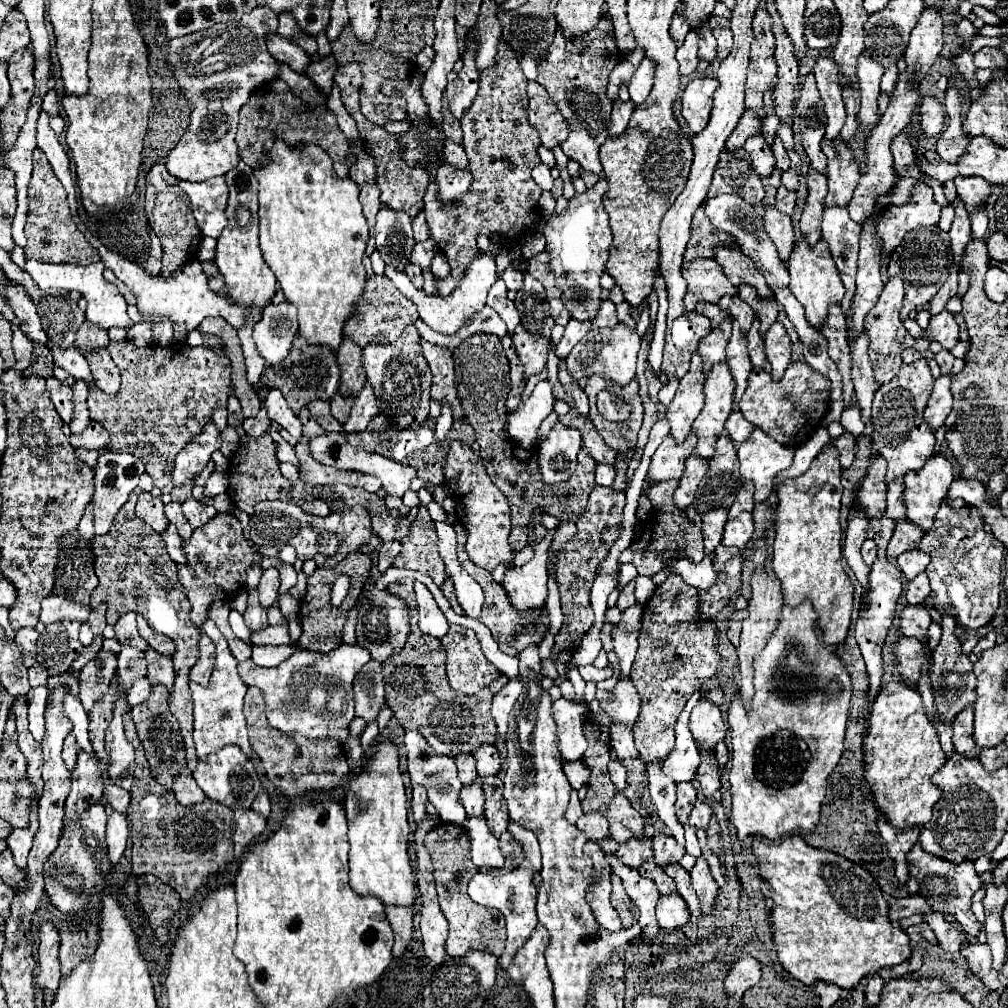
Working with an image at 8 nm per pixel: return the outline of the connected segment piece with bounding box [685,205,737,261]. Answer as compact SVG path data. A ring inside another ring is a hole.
M701 205L695 211L693 223L691 223L691 239L685 249L685 261L691 261L695 257L713 257L713 251L717 245L737 247L737 241L731 235L725 235L725 231L717 231L715 225L711 225L703 209L705 207Z

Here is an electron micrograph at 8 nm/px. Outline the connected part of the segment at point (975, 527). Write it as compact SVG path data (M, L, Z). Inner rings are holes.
M945 501L941 503L934 524L919 543L919 549L931 555L927 577L931 581L931 595L925 605L935 605L939 613L957 617L963 629L979 629L991 621L999 607L1001 593L1001 561L1005 547L991 533L983 529L985 521L977 509L953 511Z

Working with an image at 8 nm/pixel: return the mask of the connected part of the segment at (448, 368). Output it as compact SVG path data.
M421 339L421 347L423 347L423 357L427 359L431 373L433 373L431 399L437 403L449 403L449 407L453 411L453 419L461 421L463 407L461 407L459 395L457 395L457 381L455 381L451 351L437 347L437 345L431 345L423 339Z

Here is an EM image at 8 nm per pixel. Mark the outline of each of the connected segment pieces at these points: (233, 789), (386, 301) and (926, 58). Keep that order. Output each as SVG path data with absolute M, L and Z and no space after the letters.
M227 745L219 753L201 759L197 763L197 769L193 771L193 777L195 777L197 785L207 793L209 799L213 799L217 803L223 803L231 809L251 807L255 797L261 791L261 783L259 783L259 777L255 773L255 767L251 763L251 759L247 759L237 745Z
M377 275L367 279L365 293L361 297L361 303L357 305L357 313L347 319L343 335L353 339L361 349L365 349L369 343L393 343L401 335L401 331L407 325L411 325L417 317L419 315L413 303L409 303L409 299L405 299L405 295L401 295L401 291L397 291L397 287L389 283L389 279Z
M925 9L919 23L911 31L911 39L905 51L907 67L913 69L913 85L917 87L921 79L927 77L935 59L943 47L943 21L937 9Z

